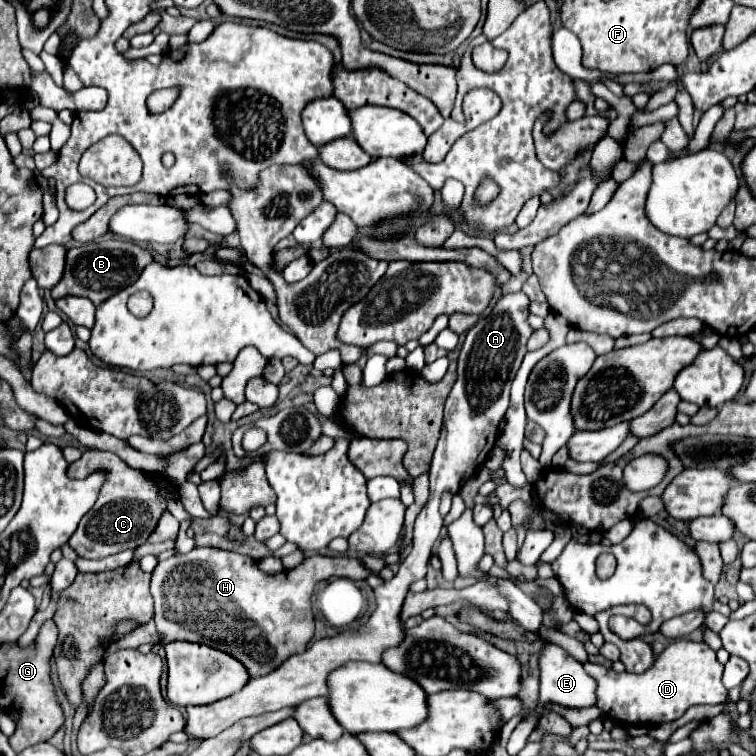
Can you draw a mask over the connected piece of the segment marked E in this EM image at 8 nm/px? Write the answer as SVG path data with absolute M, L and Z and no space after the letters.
M545 644L539 658L539 666L541 666L541 696L539 696L541 706L559 704L565 708L581 710L597 704L597 682L583 670L583 664L579 660L569 656L557 644Z

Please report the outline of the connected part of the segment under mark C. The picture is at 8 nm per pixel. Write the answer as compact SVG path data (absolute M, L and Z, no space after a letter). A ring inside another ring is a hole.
M87 448L79 460L69 464L67 474L71 478L75 476L87 476L95 468L107 468L109 478L107 484L103 484L99 492L97 504L83 516L79 522L79 528L69 538L69 546L81 556L81 558L105 558L111 554L117 554L121 550L133 550L147 542L147 538L153 534L153 530L159 524L159 518L163 512L167 512L169 496L177 492L175 484L165 476L153 476L143 470L135 470L129 464L125 464L117 454L105 452L99 448Z

